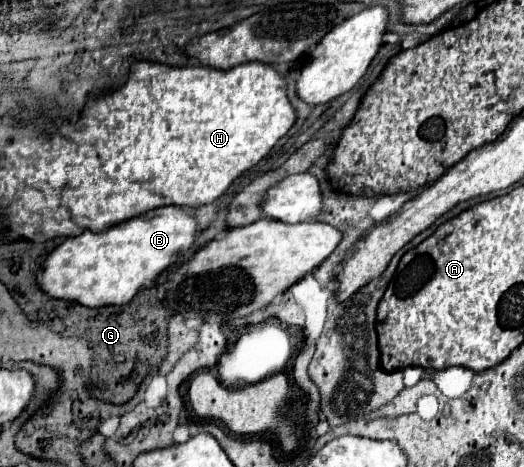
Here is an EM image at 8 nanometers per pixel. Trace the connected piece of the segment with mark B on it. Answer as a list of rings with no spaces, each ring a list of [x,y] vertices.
[[[180,206],[156,208],[104,232],[84,230],[80,236],[66,238],[48,254],[36,272],[36,280],[40,290],[50,298],[78,302],[86,308],[122,306],[130,302],[142,286],[154,282],[162,270],[174,264],[176,256],[194,244],[198,232],[190,210]]]

